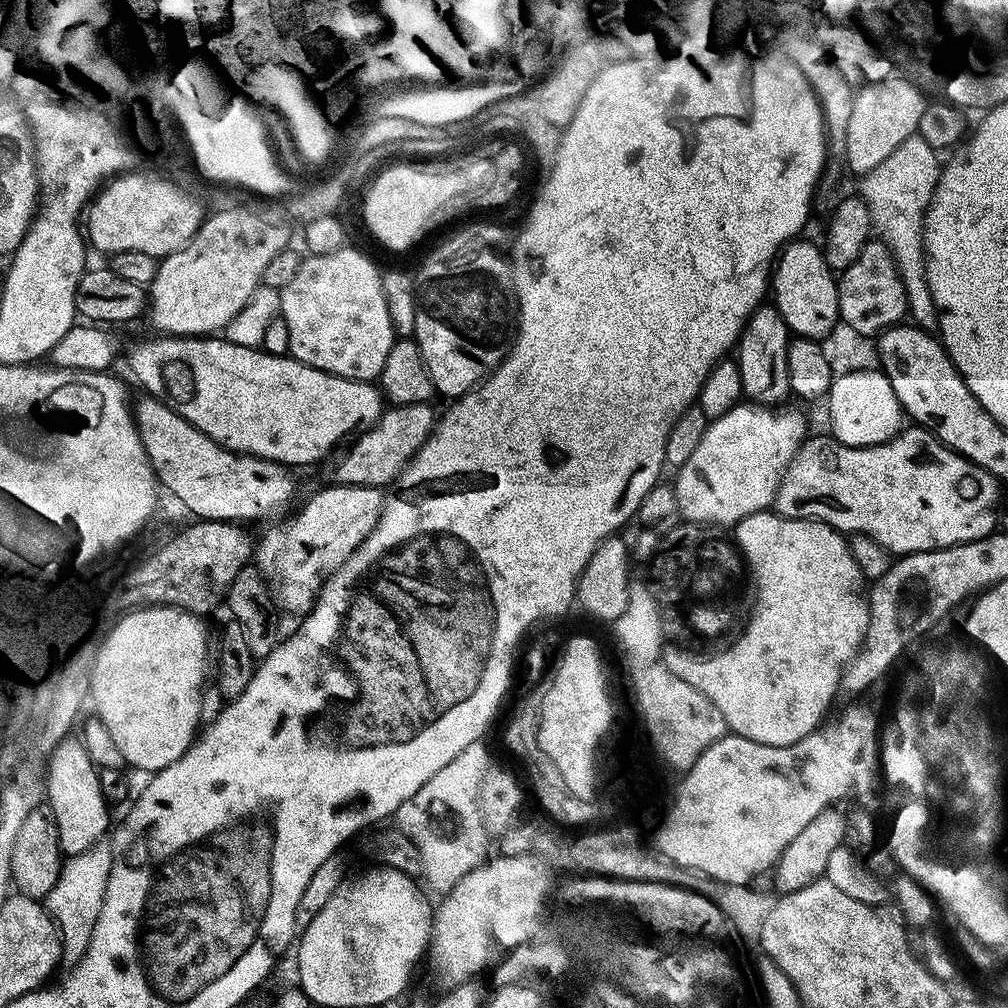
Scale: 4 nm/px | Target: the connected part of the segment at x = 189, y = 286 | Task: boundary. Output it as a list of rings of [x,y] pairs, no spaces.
[[[234,206],[211,213],[194,240],[195,247],[208,247],[208,253],[195,256],[185,251],[163,261],[162,279],[152,281],[146,300],[146,318],[157,333],[208,338],[223,330],[246,306],[250,294],[261,283],[266,262],[281,252],[289,240],[286,225],[265,224],[254,210],[245,214],[244,209]]]

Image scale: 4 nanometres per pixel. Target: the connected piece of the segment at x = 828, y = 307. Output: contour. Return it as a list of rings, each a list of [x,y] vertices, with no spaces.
[[[797,238],[784,245],[770,273],[770,300],[784,320],[789,333],[805,340],[820,342],[840,320],[837,277],[826,262],[821,245]]]

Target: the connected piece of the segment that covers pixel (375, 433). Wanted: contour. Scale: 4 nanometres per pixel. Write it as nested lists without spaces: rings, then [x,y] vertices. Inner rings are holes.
[[[398,404],[381,411],[375,423],[365,427],[355,437],[357,440],[337,458],[331,479],[338,484],[361,484],[367,488],[391,485],[432,432],[434,412],[432,416],[430,409],[428,404]]]

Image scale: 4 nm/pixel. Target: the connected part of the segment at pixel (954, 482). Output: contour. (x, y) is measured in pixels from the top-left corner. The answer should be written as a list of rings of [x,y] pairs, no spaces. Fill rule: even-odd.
[[[903,427],[886,443],[862,448],[847,448],[828,434],[805,439],[776,490],[776,515],[791,520],[821,520],[841,534],[862,532],[896,556],[968,544],[993,535],[998,526],[992,509],[1000,498],[998,479],[946,447],[931,429],[911,427]]]

